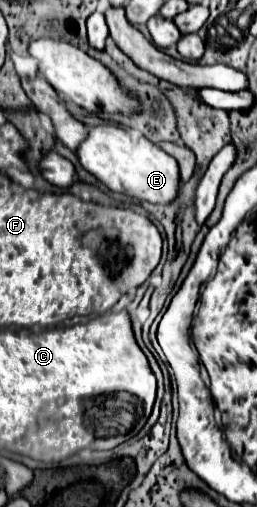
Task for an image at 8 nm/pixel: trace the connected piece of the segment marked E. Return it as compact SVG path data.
M114 123L88 127L86 139L78 145L80 165L102 181L110 191L138 197L150 203L168 203L178 193L178 163L146 137L134 137Z

